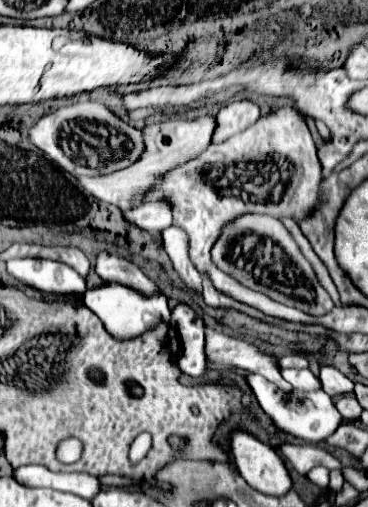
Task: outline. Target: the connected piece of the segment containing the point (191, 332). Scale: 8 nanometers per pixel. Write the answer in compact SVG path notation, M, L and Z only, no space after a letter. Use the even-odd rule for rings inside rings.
M178 305L172 311L172 327L180 341L178 367L182 373L192 377L202 377L206 373L204 355L204 325L186 305Z

